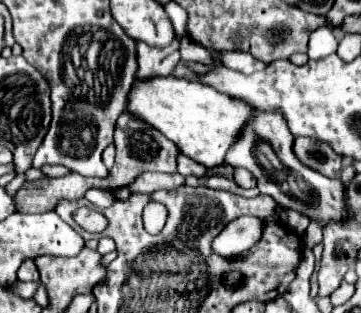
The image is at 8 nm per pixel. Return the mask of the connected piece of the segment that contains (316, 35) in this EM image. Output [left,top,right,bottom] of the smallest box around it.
[308,26,338,60]

